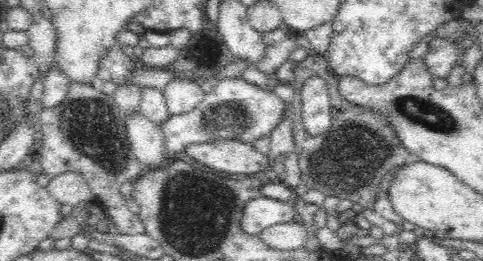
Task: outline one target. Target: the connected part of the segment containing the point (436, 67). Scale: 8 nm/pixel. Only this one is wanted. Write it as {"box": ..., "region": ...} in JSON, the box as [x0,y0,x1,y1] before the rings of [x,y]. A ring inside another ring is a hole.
{"box":[423,39,458,79],"region":[[[433,39],[423,54],[424,64],[433,77],[445,79],[456,63],[458,43],[456,39]]]}

